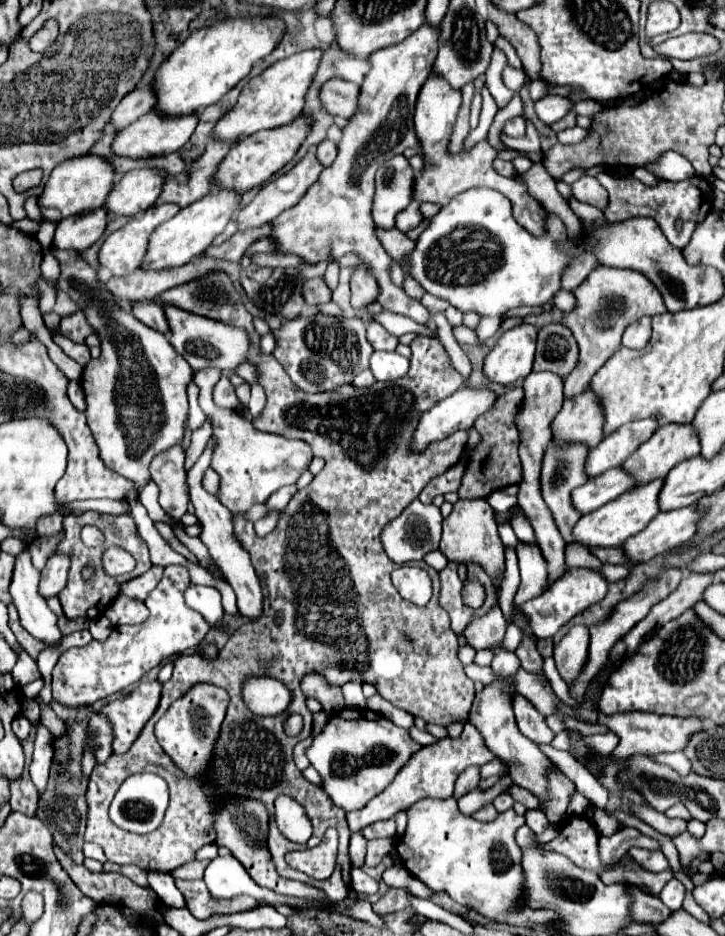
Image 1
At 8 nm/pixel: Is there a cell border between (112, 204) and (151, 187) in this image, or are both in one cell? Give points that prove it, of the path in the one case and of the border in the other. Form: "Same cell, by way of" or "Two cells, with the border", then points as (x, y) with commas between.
Same cell, by way of (132, 193)

